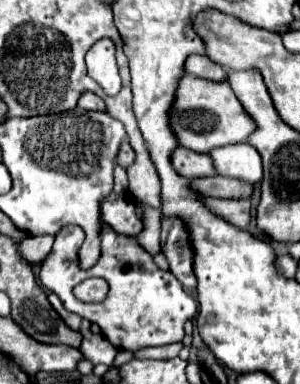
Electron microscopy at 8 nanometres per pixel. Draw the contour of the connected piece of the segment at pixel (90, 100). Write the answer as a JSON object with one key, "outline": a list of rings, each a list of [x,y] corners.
{"outline":[[[85,93],[85,95],[81,95],[79,107],[87,109],[87,111],[107,111],[107,109],[105,109],[105,101],[103,101],[99,95],[95,95],[95,93]]]}

